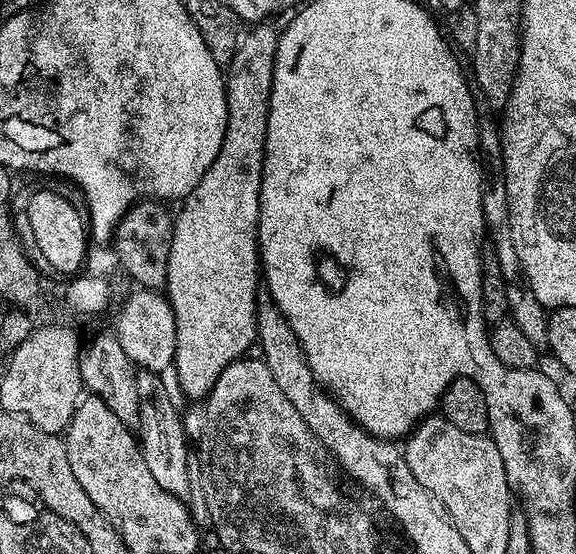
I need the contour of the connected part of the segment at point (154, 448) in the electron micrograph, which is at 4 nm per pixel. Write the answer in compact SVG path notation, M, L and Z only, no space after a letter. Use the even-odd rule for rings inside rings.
M140 370L136 376L138 396L140 397L140 421L138 423L138 441L140 451L150 468L154 480L161 488L166 488L176 498L187 499L194 490L194 474L188 471L188 438L184 435L184 422L164 387L159 373Z

